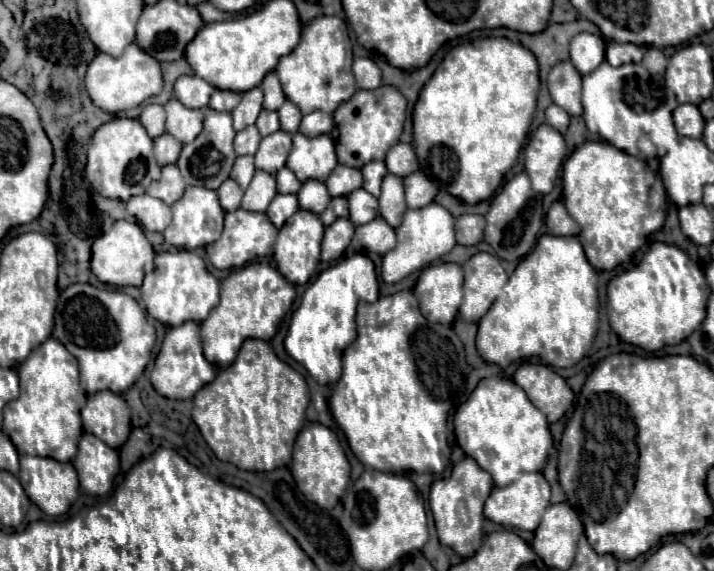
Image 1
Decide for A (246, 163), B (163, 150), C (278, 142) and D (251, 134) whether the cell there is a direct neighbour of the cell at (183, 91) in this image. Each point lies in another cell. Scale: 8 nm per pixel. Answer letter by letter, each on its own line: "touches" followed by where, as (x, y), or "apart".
A: apart
B: apart
C: apart
D: apart

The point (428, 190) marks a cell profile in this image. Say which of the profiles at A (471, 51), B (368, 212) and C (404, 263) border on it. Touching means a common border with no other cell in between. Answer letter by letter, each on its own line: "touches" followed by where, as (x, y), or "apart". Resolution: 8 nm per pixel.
A: touches (430, 178)
B: apart
C: touches (421, 207)

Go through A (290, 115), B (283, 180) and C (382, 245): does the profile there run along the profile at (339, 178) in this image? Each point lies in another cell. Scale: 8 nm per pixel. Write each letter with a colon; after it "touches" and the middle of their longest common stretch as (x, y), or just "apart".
A: apart
B: apart
C: apart

